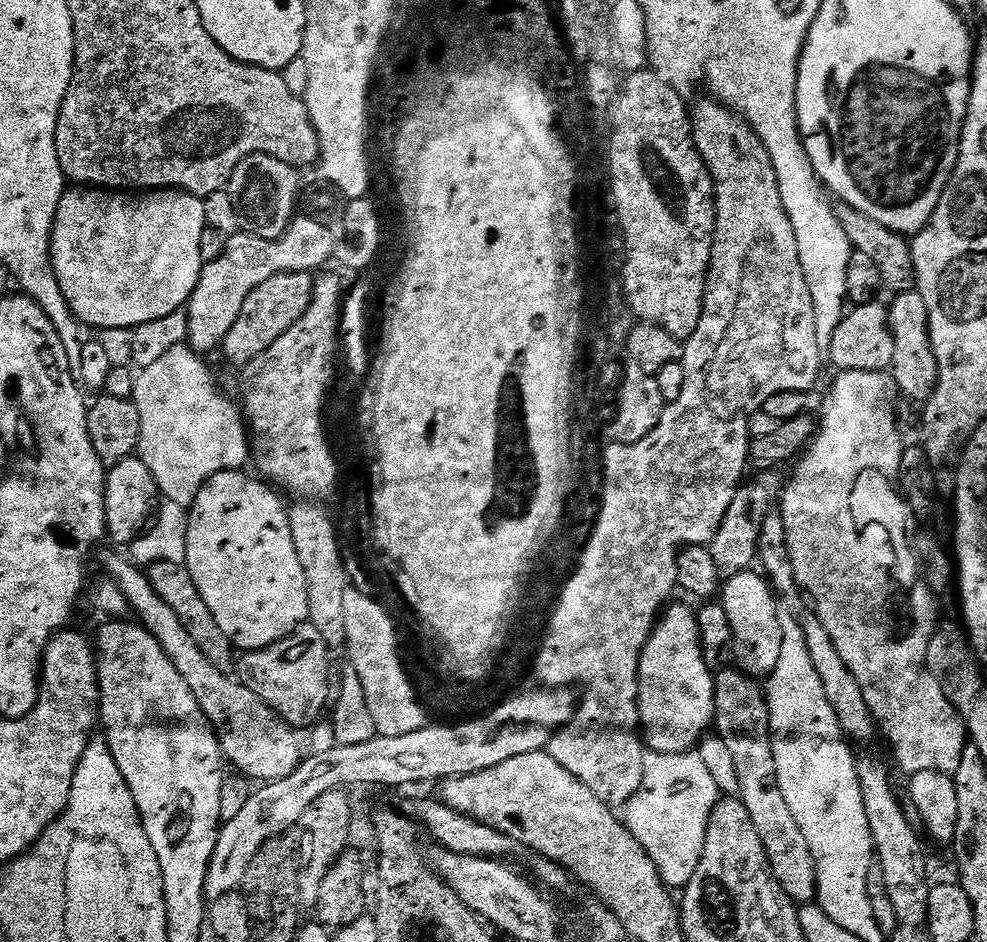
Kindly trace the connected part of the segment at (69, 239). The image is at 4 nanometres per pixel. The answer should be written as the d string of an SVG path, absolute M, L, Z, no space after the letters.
M72 186L62 194L58 202L58 214L54 218L52 227L52 269L58 280L58 286L76 315L81 325L88 324L95 330L106 328L135 329L142 323L153 322L155 319L165 318L167 315L181 311L194 294L198 286L200 271L204 269L202 254L198 250L198 242L202 242L202 230L206 227L204 222L204 202L201 197L191 196L188 192L179 190L152 190L147 194L129 194L124 190L105 190L91 186Z

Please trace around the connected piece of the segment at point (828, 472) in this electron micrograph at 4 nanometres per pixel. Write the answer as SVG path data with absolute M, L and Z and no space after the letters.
M850 369L837 371L835 375L836 381L829 386L828 397L824 400L824 409L821 410L820 416L818 415L818 431L810 447L803 453L804 461L797 466L792 481L789 484L787 481L778 500L778 515L784 523L784 545L788 548L789 565L792 567L792 573L801 592L810 601L816 617L822 622L822 626L826 626L826 634L830 634L830 642L834 642L834 650L838 650L842 662L854 676L854 682L858 682L862 690L862 698L866 698L866 706L872 712L872 719L876 721L882 736L884 732L885 738L888 739L888 744L892 747L892 756L900 763L901 770L909 777L919 772L955 774L958 770L958 762L962 762L964 749L969 747L970 737L968 727L965 726L964 719L960 717L960 711L948 701L942 686L929 674L926 664L926 650L932 631L938 626L938 619L936 620L936 604L932 601L933 593L922 579L922 573L916 563L916 554L910 543L910 536L908 540L907 528L910 516L906 511L905 501L898 495L897 485L895 488L891 478L888 477L901 475L900 463L906 447L905 441L900 441L900 428L896 425L896 408L892 405L893 389L890 387L889 377L883 371L859 372Z

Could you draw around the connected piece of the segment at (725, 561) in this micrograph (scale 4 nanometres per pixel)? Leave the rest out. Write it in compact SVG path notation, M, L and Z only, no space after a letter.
M776 470L761 471L752 481L749 479L736 489L734 498L730 502L730 510L726 510L722 526L718 526L718 534L714 534L712 543L707 545L720 578L747 572L757 563L756 542L760 537L760 527L764 517L769 513L768 506L775 505L782 492L782 480L780 484L779 474L780 472Z

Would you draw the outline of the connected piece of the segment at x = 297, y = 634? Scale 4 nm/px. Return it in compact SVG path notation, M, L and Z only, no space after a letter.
M303 623L295 628L289 636L274 642L268 648L260 648L257 652L244 652L239 657L240 674L238 680L257 695L262 702L266 703L293 729L308 728L320 715L325 712L330 704L330 692L328 696L328 656L330 649L326 642L322 642L322 634L314 630L310 623Z

